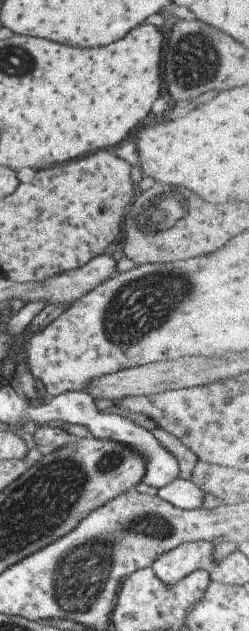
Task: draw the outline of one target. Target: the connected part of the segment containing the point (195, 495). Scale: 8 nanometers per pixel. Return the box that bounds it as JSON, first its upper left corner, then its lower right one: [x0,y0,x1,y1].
[156,478,204,511]

